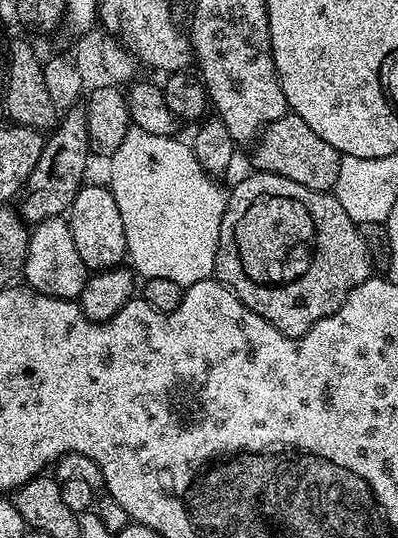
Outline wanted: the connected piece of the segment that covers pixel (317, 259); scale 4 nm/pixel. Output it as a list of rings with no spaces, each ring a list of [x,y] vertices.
[[[310,189],[310,273],[304,279],[304,285],[310,285],[310,322],[308,327],[304,327],[304,332],[310,328],[322,317],[328,317],[343,301],[347,295],[360,287],[363,283],[371,280],[370,273],[370,249],[366,246],[366,241],[361,237],[359,226],[354,224],[352,219],[340,207],[340,199],[334,197],[333,192],[320,189]]]

